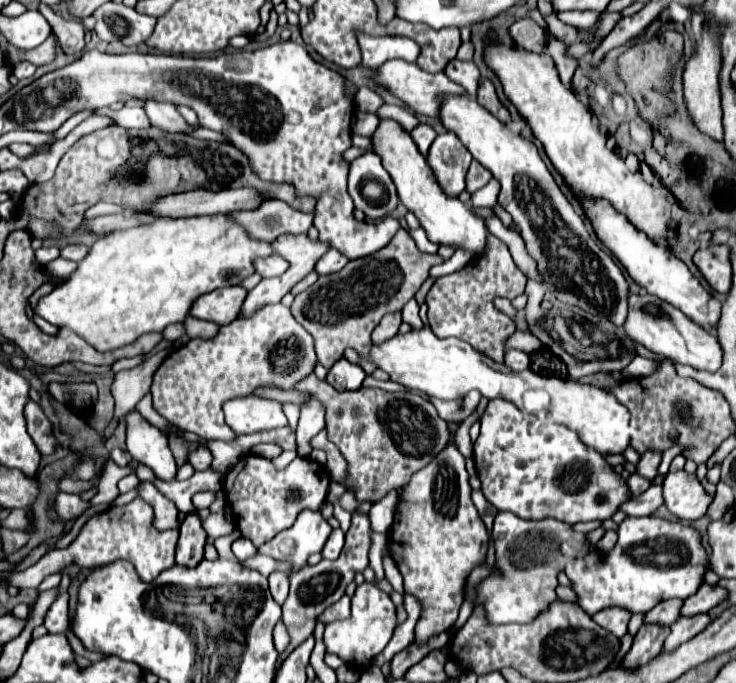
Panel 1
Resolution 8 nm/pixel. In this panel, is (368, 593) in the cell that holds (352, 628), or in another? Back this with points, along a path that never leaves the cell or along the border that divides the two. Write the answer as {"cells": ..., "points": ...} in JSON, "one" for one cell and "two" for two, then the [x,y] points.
{"cells":"one","points":[[371,614]]}

